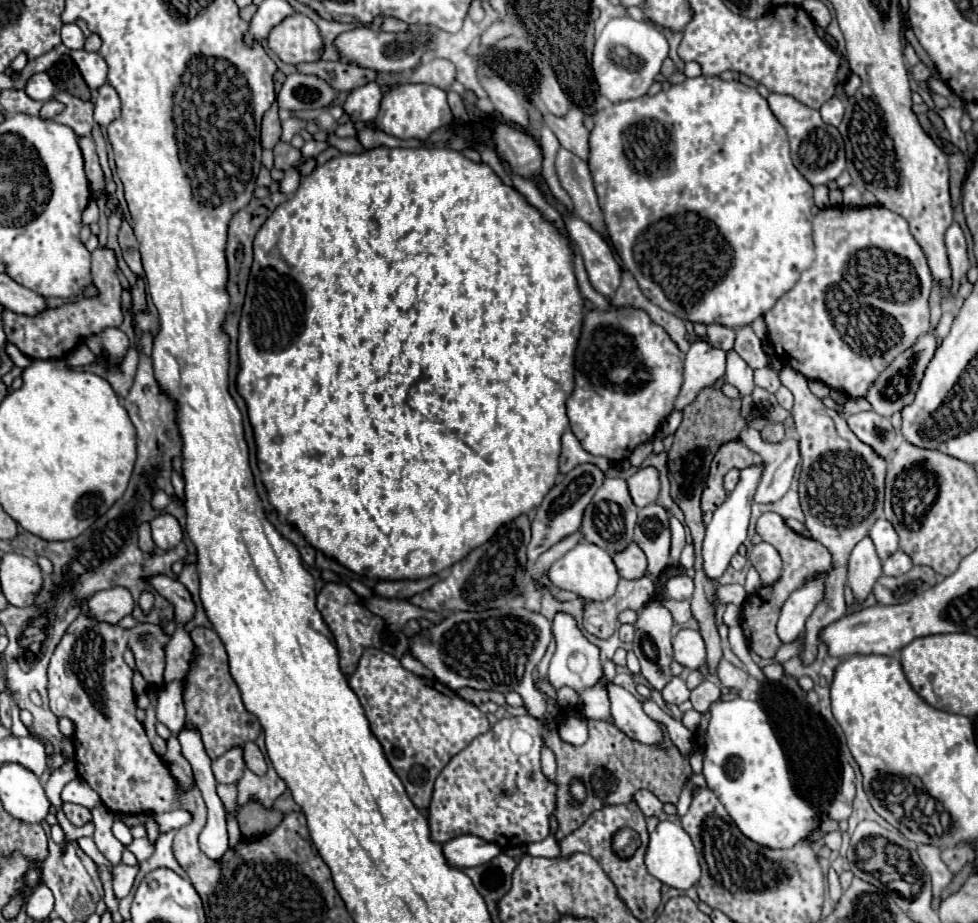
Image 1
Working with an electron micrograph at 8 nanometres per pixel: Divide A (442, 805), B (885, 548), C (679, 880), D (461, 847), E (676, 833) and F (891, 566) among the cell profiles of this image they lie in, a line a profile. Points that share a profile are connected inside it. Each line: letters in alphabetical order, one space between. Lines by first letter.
A
B
C E
D
F

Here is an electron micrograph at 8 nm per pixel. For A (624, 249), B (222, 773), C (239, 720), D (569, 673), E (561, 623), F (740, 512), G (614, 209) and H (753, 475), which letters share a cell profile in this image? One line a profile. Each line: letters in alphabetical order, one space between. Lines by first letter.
A G
B
C
D E
F H

